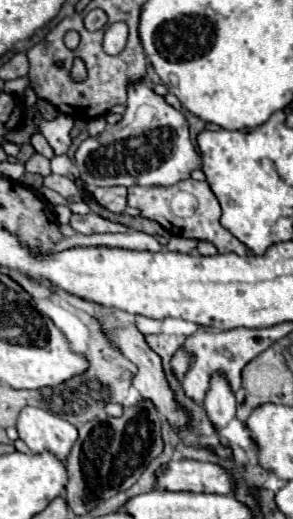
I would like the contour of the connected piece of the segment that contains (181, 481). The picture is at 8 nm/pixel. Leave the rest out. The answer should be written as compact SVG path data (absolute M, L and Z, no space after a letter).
M174 458L156 477L156 485L166 491L190 491L190 493L216 493L230 495L234 489L228 473L214 465L202 461L188 461Z

